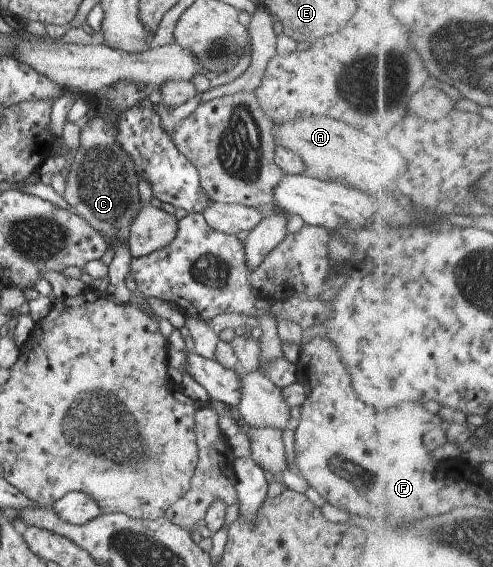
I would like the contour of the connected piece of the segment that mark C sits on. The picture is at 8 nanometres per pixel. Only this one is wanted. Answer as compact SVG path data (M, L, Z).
M116 81L103 89L106 89L106 101L110 103L112 109L106 115L94 115L92 119L87 117L81 122L78 149L72 157L72 163L68 165L62 196L76 211L76 215L101 234L106 240L107 247L114 251L112 241L120 239L122 243L127 243L130 223L142 209L136 187L138 184L136 169L128 153L116 141L114 117L120 111L126 111L132 105L140 103L142 99L148 100L150 90L140 89L138 85L126 81Z

